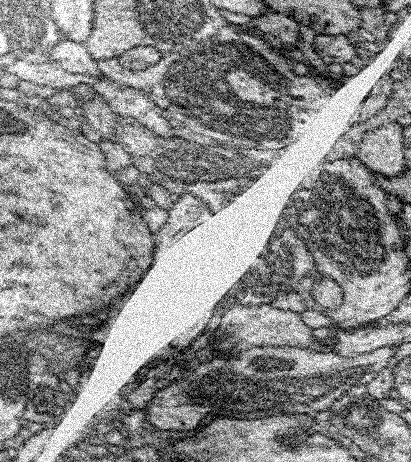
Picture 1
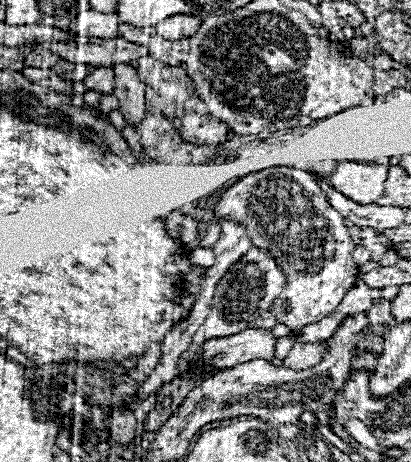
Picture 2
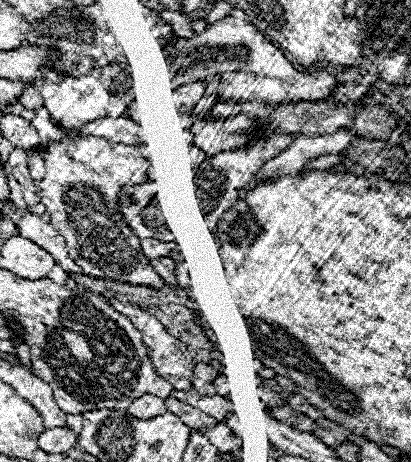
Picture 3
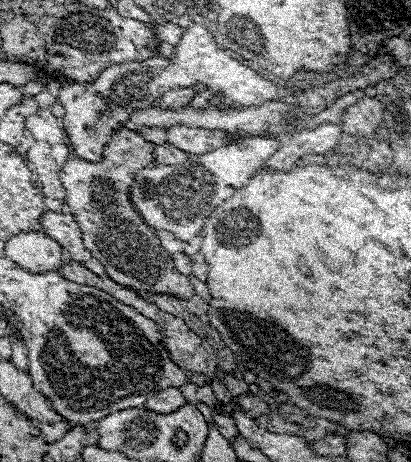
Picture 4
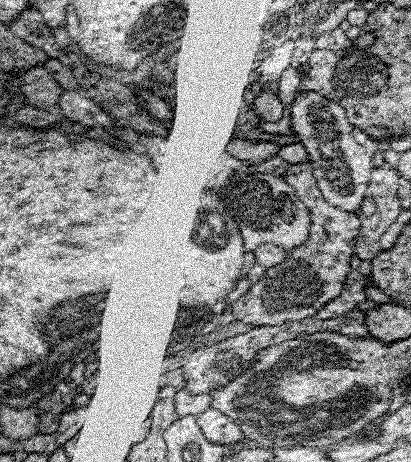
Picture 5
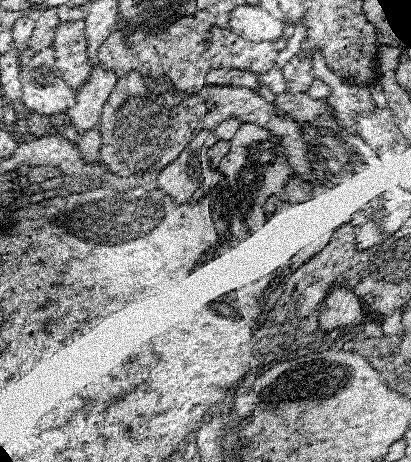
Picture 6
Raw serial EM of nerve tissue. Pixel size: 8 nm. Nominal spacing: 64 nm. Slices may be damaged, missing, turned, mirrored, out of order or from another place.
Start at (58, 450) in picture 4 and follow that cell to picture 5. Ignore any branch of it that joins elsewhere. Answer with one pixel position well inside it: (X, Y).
(305, 459)

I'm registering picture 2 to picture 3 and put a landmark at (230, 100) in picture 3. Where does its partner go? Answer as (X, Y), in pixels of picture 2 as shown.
(251, 365)

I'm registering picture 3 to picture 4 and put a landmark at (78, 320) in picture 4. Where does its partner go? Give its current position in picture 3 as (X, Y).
(71, 325)

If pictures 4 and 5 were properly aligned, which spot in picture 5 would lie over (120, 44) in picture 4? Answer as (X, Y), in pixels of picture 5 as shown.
(335, 78)

